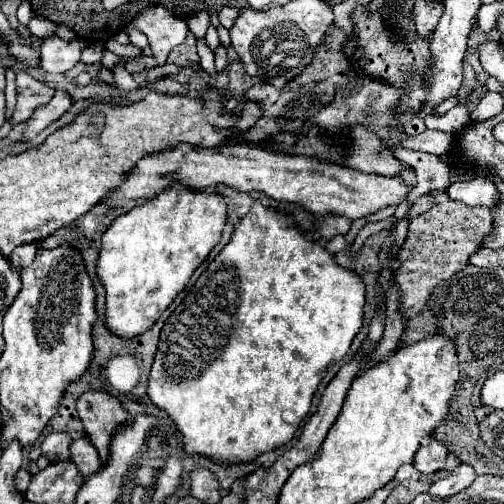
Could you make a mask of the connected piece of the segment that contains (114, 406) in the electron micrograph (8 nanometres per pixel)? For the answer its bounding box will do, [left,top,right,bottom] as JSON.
[76,391,132,465]

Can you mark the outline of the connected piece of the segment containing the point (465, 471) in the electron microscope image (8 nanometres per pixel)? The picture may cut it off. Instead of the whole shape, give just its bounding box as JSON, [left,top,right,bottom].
[428,465,476,499]

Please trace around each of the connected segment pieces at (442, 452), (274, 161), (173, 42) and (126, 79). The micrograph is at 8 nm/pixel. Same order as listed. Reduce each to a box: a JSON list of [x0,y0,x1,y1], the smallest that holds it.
[[414,439,446,475],[116,143,412,219],[134,5,188,67],[112,65,140,91]]

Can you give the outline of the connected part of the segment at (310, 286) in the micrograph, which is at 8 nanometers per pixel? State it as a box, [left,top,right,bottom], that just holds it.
[148,201,364,465]

